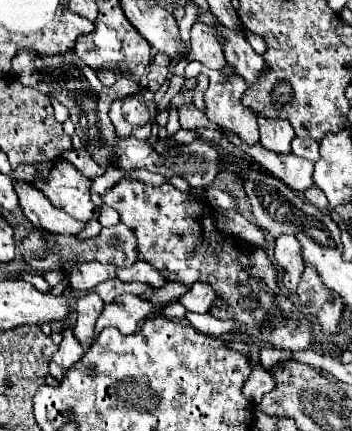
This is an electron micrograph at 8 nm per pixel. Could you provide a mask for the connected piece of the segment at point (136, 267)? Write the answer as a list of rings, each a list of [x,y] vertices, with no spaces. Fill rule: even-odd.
[[[143,260],[135,262],[131,268],[117,268],[117,278],[123,282],[145,282],[155,288],[161,288],[167,282],[161,272],[155,272],[155,268],[151,268],[151,264],[143,264]]]

